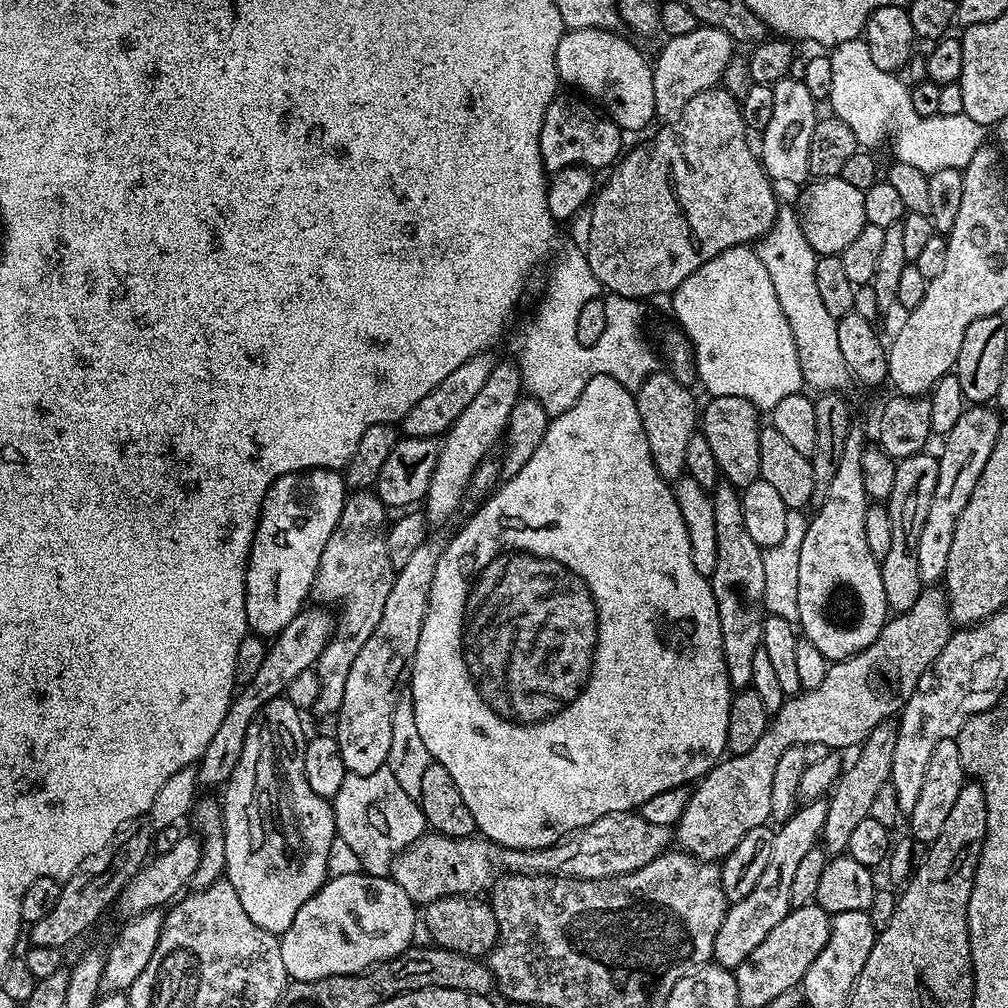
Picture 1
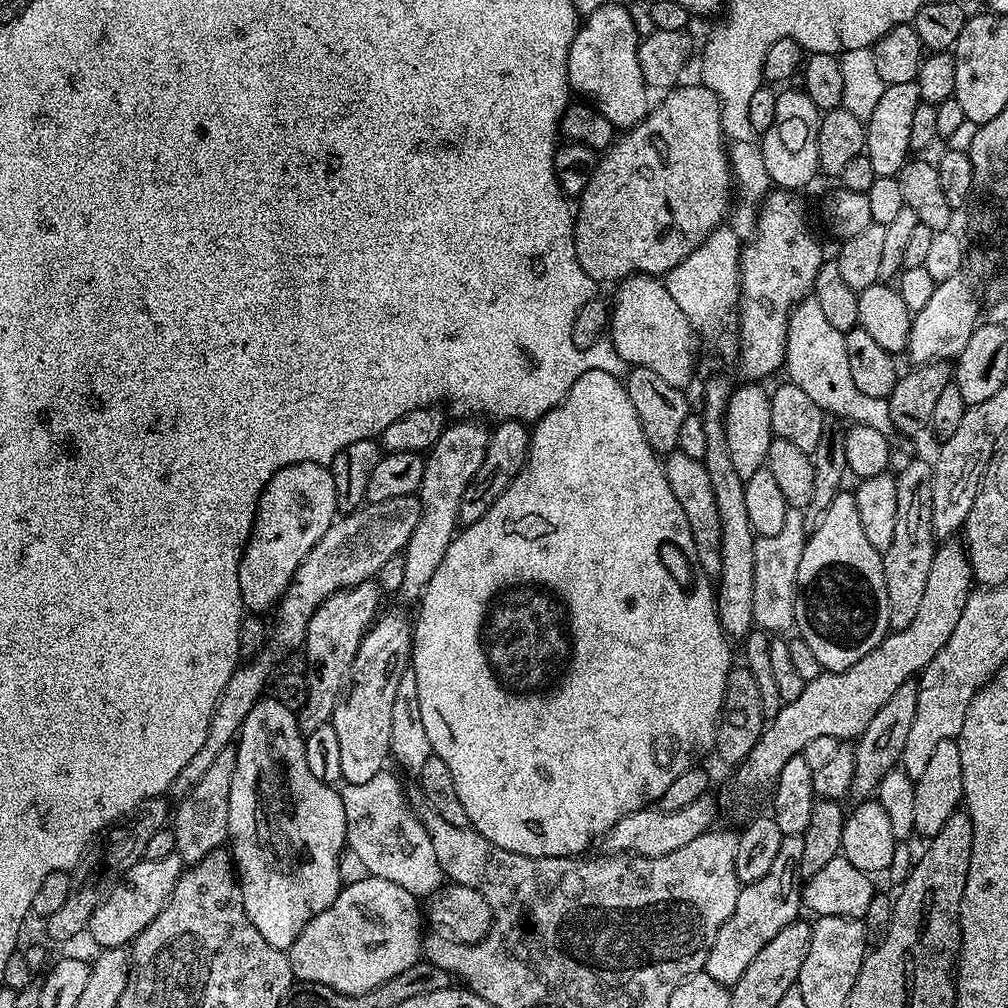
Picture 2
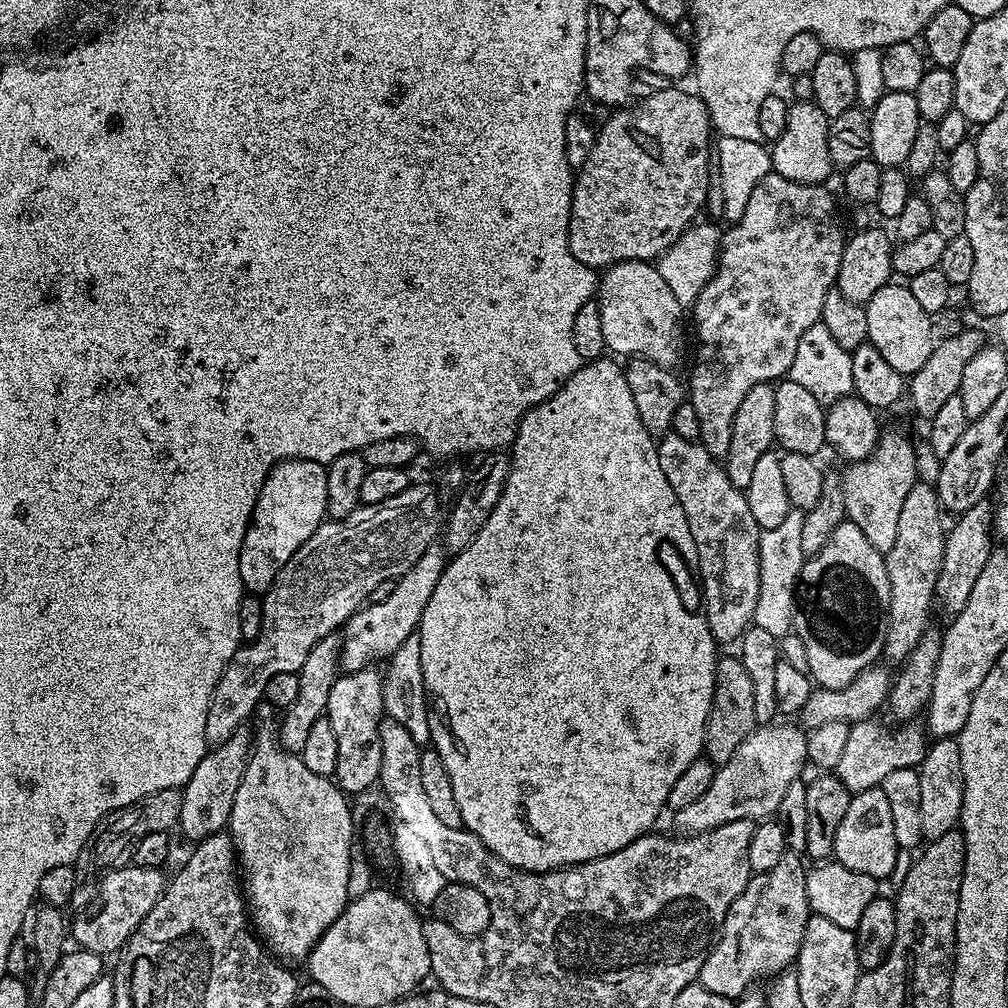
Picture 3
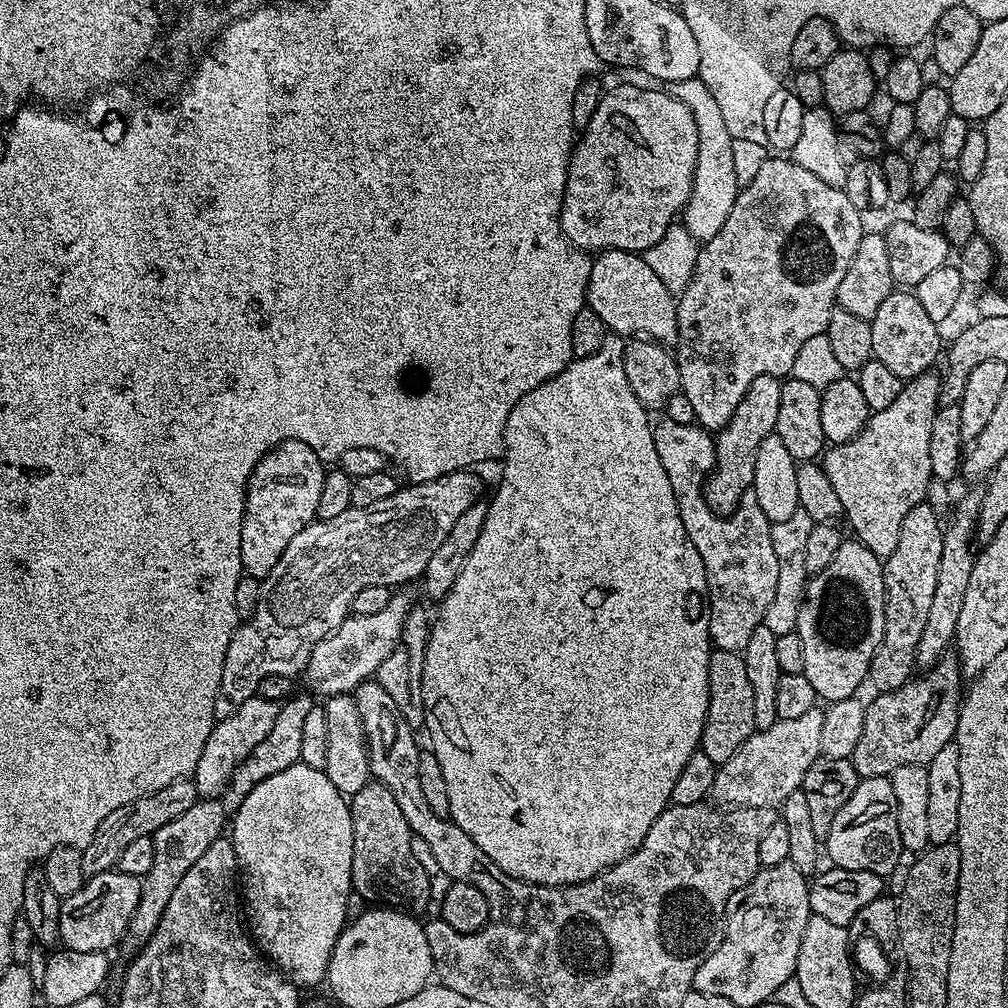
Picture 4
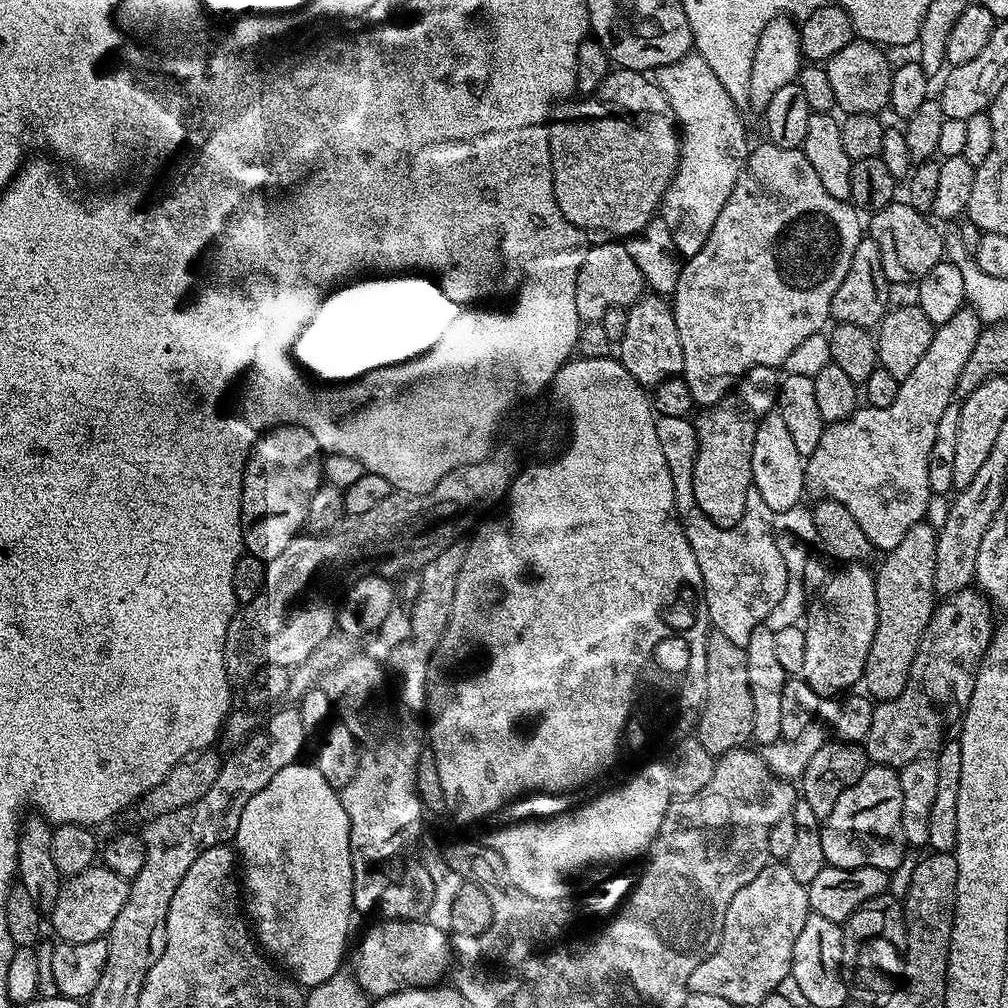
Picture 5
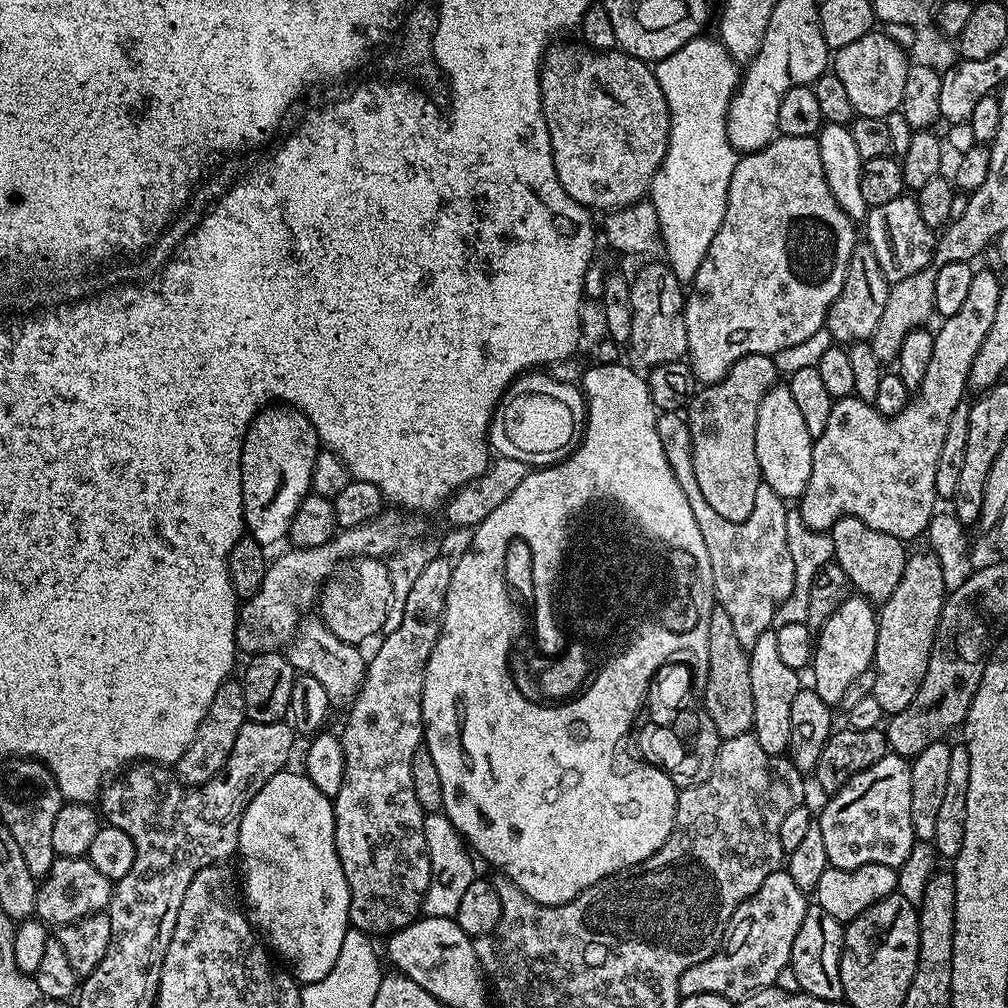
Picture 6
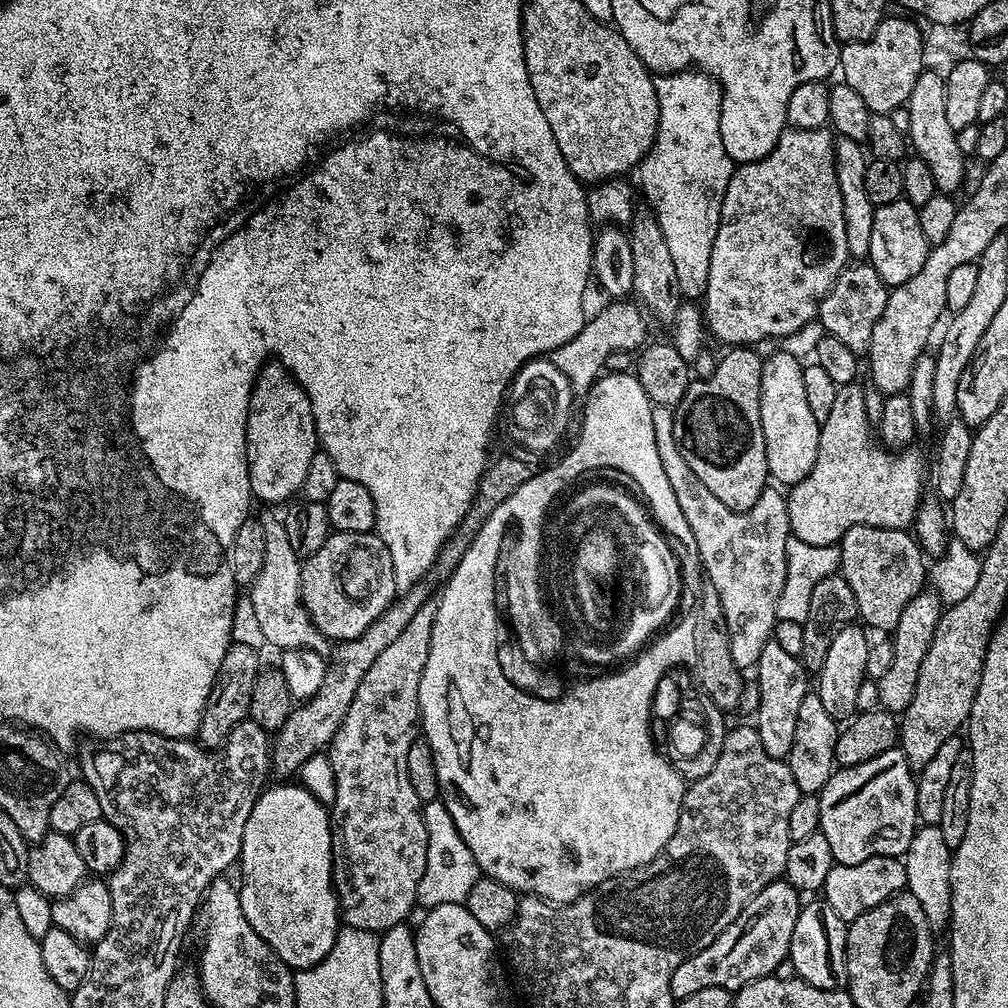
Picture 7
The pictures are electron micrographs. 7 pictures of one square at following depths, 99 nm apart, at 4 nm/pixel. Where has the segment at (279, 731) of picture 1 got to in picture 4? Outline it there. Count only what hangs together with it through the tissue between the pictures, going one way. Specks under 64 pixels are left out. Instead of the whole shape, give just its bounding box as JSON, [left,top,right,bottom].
[230,763,354,989]

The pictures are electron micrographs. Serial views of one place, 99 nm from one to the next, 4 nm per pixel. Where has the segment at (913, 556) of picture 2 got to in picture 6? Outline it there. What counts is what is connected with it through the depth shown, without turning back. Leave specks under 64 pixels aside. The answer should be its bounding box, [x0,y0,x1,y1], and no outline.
[871,551,946,716]

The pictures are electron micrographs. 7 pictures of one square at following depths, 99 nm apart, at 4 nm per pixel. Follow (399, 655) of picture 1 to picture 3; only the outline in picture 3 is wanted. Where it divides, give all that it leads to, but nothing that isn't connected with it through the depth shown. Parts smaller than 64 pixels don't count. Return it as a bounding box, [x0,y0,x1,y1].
[326,667,385,794]

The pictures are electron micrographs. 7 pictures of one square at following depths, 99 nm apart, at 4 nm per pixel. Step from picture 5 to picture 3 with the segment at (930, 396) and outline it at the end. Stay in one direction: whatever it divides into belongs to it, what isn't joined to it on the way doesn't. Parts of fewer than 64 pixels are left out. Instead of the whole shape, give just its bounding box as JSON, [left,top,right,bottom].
[842,431,918,554]

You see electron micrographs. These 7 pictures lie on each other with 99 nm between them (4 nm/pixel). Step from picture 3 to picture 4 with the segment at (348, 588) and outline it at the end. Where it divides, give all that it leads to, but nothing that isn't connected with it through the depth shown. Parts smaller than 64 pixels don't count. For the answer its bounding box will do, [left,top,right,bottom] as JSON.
[220,470,481,706]

